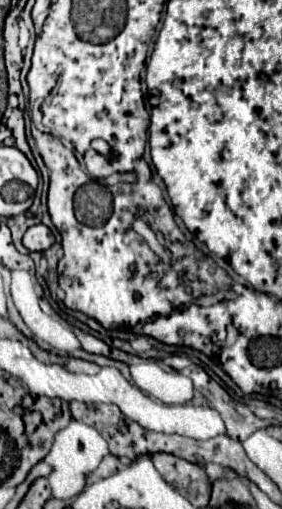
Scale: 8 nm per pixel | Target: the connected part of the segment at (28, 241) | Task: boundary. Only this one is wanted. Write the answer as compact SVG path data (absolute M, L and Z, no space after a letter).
M36 224L36 226L30 226L22 238L22 244L30 250L30 252L42 252L42 250L48 250L52 244L54 244L54 236L50 234L48 226L44 224Z

